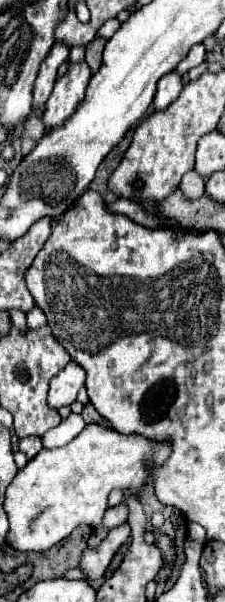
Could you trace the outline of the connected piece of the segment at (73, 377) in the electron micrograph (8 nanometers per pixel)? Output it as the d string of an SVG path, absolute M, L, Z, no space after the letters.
M69 361L65 369L61 369L49 385L49 397L47 403L53 409L59 409L63 405L71 405L77 399L79 389L85 387L85 369L79 367L75 361Z

